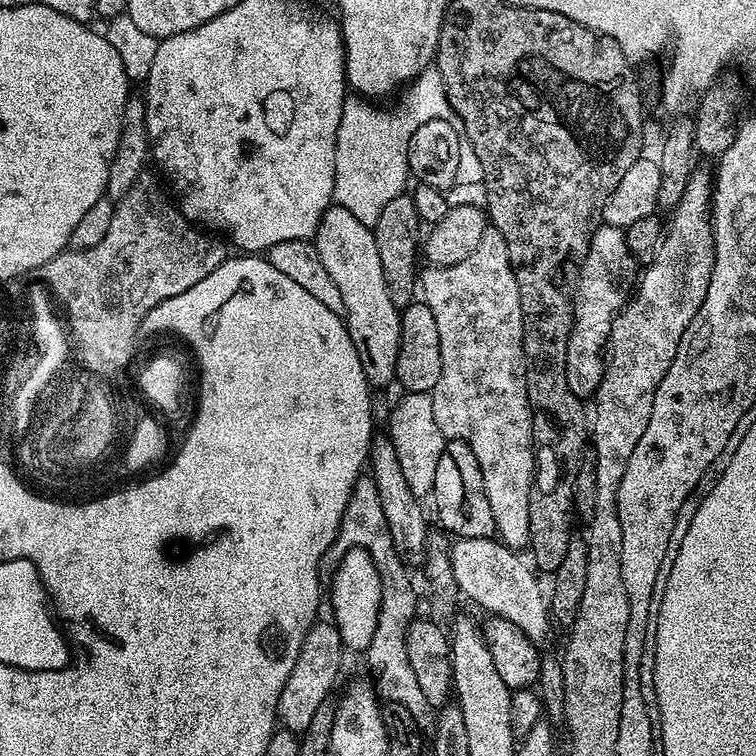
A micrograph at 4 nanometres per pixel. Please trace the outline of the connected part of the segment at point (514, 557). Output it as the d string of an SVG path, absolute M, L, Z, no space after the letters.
M456 538L451 541L450 549L453 582L458 591L478 607L485 608L485 613L514 622L533 644L543 645L543 640L554 629L554 621L545 589L544 592L540 589L533 565L525 557L524 561L517 549L507 548L496 538Z

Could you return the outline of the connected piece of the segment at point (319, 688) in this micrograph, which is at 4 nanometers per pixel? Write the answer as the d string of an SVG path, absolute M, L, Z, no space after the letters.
M317 622L306 634L302 642L302 650L294 662L294 670L290 670L290 678L286 678L286 686L282 686L282 694L278 698L276 715L279 723L287 731L302 734L310 726L314 714L318 714L318 706L329 699L332 687L336 684L336 675L340 672L340 652L342 645L335 623Z

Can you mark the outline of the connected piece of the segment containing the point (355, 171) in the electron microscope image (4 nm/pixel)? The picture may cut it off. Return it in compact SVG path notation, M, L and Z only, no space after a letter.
M435 66L418 73L398 99L393 108L375 108L375 103L356 94L349 95L338 122L332 199L371 229L375 229L384 207L405 195L409 187L408 147L414 130L431 120L456 120L456 111L450 106L446 86Z

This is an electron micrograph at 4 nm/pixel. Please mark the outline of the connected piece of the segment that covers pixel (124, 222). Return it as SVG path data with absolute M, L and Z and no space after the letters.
M148 179L137 180L135 186L121 200L115 201L113 218L102 242L89 249L59 252L54 258L50 258L50 262L38 266L34 273L35 279L50 291L55 303L60 308L64 307L62 316L66 321L71 343L82 348L82 358L91 373L105 369L123 373L123 366L108 364L110 354L134 354L136 331L141 331L146 314L150 314L154 306L190 290L190 286L194 286L194 282L202 282L206 274L214 274L214 270L218 270L218 266L226 258L225 241L187 220L175 203L167 195L164 197L156 189L155 182Z

